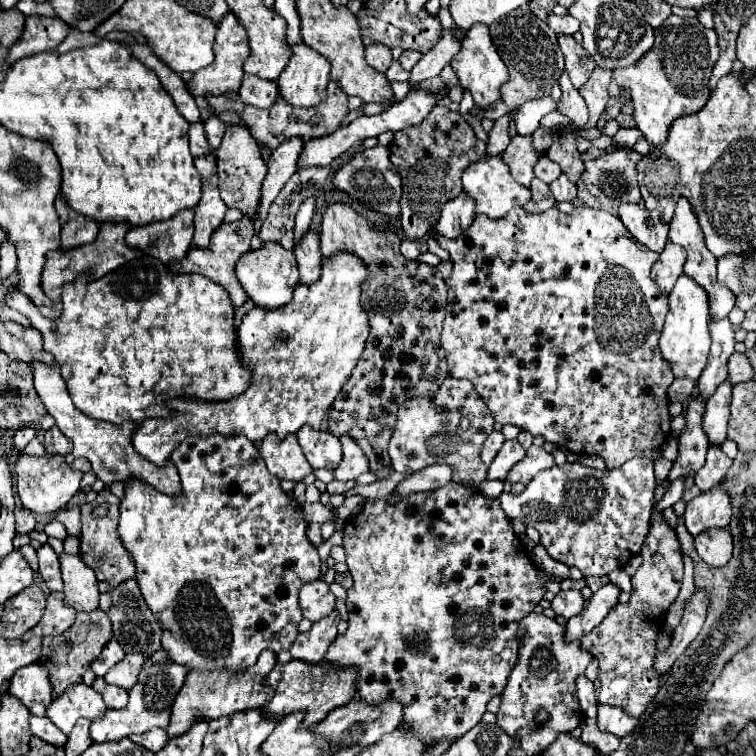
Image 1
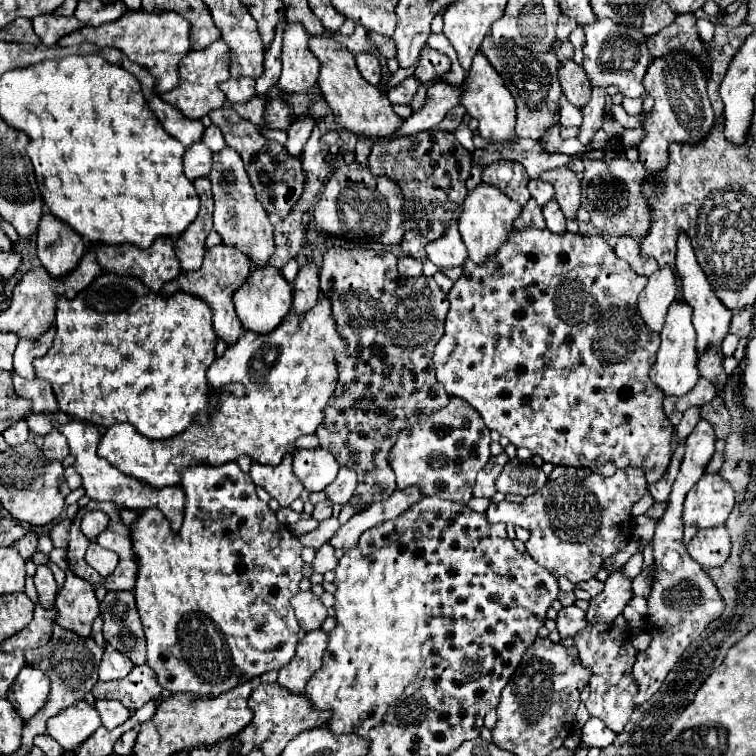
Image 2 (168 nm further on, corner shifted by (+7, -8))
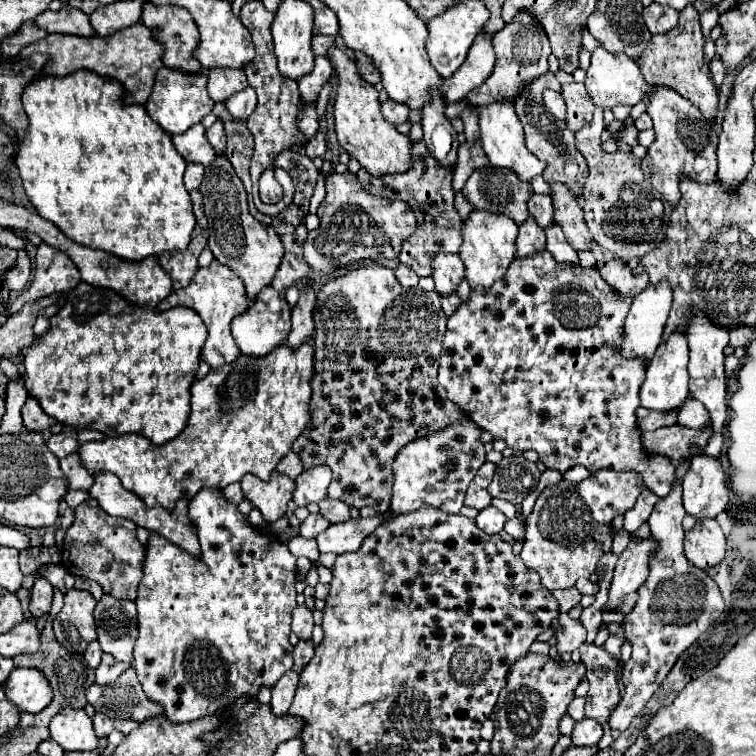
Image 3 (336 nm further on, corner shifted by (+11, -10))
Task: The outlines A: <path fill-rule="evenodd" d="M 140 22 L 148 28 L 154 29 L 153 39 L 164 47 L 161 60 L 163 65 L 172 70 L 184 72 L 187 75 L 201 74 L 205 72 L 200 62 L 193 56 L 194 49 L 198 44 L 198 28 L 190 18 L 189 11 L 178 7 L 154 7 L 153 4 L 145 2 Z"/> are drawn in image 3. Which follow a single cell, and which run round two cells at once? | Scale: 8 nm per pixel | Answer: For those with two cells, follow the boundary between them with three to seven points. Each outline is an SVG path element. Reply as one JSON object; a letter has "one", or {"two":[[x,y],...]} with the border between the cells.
{"A":"one"}

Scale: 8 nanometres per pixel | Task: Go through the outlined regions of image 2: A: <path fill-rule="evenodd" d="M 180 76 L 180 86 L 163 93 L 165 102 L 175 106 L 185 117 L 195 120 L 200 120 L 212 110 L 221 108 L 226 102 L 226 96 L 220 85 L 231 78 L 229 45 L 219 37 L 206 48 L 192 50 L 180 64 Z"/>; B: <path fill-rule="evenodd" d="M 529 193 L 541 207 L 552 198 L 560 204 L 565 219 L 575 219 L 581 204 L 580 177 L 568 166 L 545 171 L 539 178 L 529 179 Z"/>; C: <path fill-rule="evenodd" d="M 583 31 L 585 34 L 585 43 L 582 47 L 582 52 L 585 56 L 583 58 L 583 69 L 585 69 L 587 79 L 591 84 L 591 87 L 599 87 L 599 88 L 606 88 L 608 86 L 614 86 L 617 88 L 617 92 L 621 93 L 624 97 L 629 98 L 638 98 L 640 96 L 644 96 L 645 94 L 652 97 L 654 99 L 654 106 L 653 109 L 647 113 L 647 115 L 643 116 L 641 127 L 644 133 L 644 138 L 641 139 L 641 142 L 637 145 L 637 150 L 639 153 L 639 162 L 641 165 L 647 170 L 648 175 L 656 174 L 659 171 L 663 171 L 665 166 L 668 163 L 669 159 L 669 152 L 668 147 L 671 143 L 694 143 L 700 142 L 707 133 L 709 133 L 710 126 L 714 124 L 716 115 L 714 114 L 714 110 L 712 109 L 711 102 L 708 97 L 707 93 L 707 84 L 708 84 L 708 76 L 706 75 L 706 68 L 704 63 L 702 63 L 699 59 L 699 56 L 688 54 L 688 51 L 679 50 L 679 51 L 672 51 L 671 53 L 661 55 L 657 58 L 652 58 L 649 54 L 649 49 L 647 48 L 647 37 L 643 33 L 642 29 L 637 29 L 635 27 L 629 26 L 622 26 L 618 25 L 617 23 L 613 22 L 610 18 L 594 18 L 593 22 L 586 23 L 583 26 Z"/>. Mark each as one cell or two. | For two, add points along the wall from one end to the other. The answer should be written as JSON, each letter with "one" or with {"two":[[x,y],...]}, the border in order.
{"A":"one","B":{"two":[[539,179],[548,181],[552,185],[554,196]]},"C":{"two":[[652,58],[642,77],[642,86],[645,93]]}}

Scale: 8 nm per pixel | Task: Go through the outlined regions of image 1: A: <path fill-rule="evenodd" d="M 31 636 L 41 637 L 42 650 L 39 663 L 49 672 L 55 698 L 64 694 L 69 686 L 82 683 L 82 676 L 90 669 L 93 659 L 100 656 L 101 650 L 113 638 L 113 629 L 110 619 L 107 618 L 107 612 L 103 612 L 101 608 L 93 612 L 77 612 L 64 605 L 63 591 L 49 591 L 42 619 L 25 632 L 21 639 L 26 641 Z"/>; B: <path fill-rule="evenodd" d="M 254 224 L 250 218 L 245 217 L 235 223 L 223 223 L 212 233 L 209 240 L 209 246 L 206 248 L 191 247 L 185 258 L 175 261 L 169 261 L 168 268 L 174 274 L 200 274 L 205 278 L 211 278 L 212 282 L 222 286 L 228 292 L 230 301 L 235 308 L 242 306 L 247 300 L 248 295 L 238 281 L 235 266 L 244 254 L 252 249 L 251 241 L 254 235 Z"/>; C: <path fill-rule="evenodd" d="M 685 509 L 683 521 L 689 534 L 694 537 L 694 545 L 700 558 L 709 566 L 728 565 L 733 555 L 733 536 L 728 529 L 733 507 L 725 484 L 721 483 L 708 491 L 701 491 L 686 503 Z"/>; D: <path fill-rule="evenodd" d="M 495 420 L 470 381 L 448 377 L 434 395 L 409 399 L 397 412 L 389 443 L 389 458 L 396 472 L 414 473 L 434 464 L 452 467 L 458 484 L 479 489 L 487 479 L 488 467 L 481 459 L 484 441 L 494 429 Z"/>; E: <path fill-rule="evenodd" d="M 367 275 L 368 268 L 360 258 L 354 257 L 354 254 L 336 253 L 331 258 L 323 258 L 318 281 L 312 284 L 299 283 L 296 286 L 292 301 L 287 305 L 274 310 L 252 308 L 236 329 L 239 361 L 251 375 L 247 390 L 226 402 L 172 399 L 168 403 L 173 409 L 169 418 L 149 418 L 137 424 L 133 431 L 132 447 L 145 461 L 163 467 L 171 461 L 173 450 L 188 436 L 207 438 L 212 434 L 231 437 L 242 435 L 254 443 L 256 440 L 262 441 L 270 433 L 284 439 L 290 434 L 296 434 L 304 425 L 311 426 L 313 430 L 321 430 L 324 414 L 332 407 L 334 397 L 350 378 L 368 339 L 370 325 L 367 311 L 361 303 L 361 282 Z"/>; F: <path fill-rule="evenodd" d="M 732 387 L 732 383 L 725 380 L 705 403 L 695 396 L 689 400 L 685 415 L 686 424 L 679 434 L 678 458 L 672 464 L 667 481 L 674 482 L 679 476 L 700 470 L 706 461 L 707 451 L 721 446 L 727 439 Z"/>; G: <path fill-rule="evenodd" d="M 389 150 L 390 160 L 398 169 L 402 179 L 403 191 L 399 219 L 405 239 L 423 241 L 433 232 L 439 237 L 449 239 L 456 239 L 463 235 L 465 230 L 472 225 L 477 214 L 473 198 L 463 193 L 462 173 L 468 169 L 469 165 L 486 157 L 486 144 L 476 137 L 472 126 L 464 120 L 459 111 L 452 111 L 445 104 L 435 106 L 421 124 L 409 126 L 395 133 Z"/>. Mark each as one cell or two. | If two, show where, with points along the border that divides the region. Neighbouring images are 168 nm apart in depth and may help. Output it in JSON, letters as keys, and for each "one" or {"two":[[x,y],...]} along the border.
{"A":{"two":[[77,612],[71,624],[64,631],[58,635],[45,635],[41,637]]},"B":"one","C":{"two":[[727,528],[709,527],[694,537]]},"D":"one","E":"one","F":{"two":[[705,403],[701,429],[710,447]]},"G":{"two":[[462,193],[451,198],[441,208],[439,217],[432,227],[434,231]]}}

